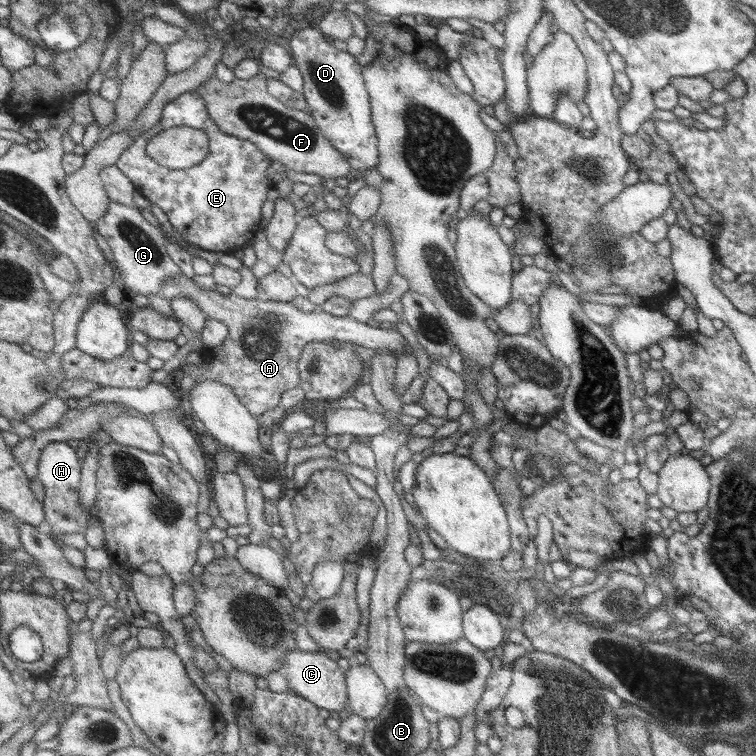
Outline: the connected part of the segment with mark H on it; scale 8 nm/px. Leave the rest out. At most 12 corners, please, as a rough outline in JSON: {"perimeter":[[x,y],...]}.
{"perimeter":[[66,441],[49,444],[39,480],[46,527],[60,539],[92,518],[81,492],[83,464]]}

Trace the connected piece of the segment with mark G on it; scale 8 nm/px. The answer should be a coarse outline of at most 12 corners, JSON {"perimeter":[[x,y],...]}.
{"perimeter":[[113,201],[96,225],[127,295],[184,275],[168,234]]}

